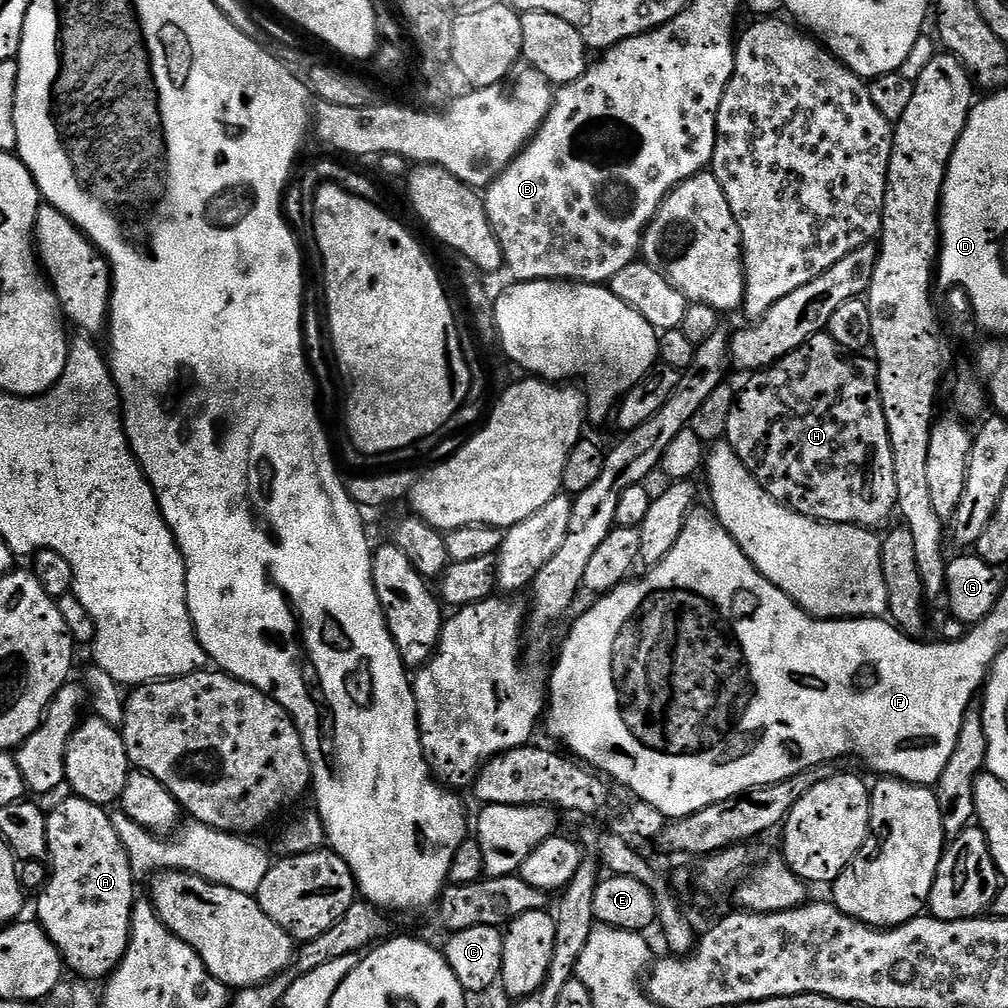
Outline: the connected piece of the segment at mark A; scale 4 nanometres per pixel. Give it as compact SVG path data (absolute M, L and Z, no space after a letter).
M68 794L53 812L47 813L47 818L50 875L39 893L35 919L54 942L60 959L80 975L77 977L88 982L103 981L126 954L132 908L138 899L137 877L107 807Z

